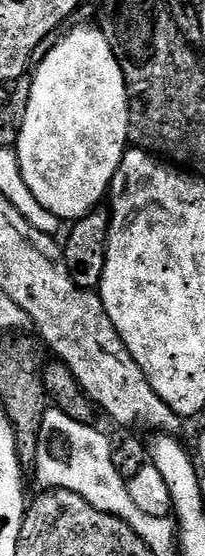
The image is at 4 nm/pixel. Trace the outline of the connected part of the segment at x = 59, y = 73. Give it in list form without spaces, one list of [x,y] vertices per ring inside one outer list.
[[[93,27],[66,33],[58,38],[60,41],[51,50],[48,48],[42,54],[43,62],[34,66],[17,152],[25,187],[33,191],[33,199],[37,199],[37,203],[58,217],[60,222],[74,223],[92,212],[102,197],[104,200],[108,196],[113,175],[129,148],[131,103],[125,75],[102,30]]]

